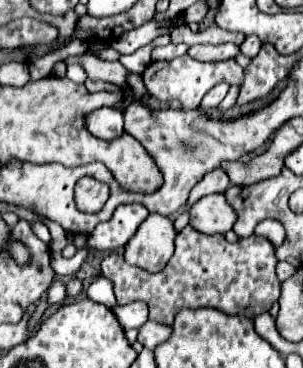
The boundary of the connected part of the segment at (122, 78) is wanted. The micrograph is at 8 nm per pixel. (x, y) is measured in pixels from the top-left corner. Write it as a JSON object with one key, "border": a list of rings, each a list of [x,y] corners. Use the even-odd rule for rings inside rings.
{"border":[[[82,54],[82,56],[72,56],[68,60],[74,60],[76,64],[80,64],[90,80],[104,80],[104,82],[112,82],[116,86],[126,86],[126,74],[128,70],[120,64],[120,62],[106,62],[100,60],[94,54]]]}

